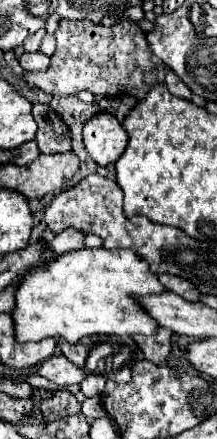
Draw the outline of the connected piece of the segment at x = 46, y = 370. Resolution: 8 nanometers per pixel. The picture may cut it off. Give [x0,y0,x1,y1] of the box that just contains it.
[35,354,87,388]

